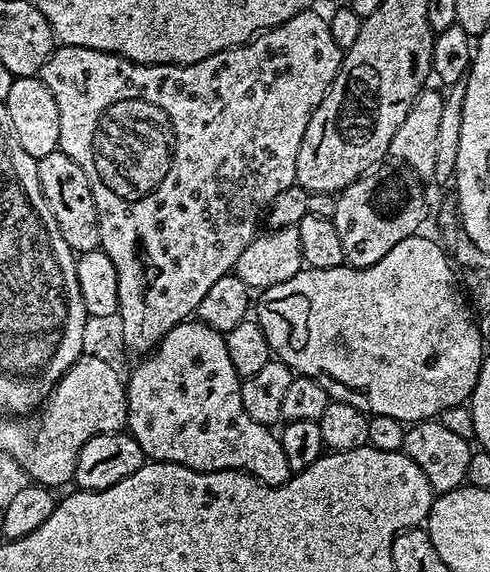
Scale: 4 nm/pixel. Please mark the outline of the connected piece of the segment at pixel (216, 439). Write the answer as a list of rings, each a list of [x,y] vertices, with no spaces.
[[[186,320],[181,322],[175,328],[171,328],[171,332],[167,332],[167,336],[163,336],[163,340],[158,343],[156,350],[144,359],[142,366],[137,366],[133,370],[133,375],[127,378],[125,388],[125,405],[127,407],[127,430],[133,435],[133,438],[139,444],[139,448],[145,453],[146,459],[155,462],[174,462],[180,466],[186,466],[192,470],[200,470],[208,472],[211,470],[240,470],[247,474],[252,474],[258,482],[264,482],[271,486],[282,486],[284,482],[289,481],[291,471],[287,464],[287,456],[283,456],[283,448],[281,447],[280,437],[272,434],[268,425],[251,420],[251,416],[243,408],[243,400],[241,399],[241,383],[242,379],[238,378],[235,368],[229,359],[227,352],[227,344],[225,343],[225,334],[220,330],[213,330],[210,326],[196,320]]]

